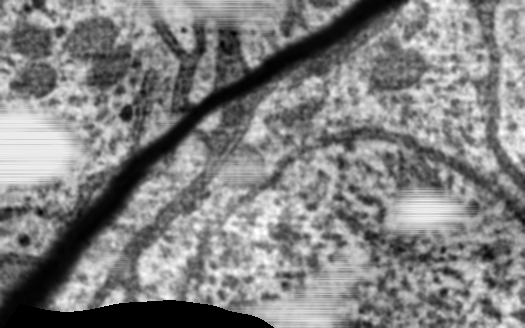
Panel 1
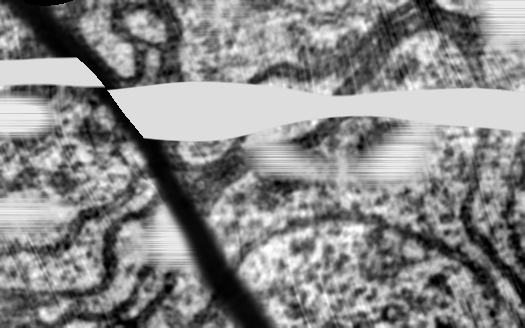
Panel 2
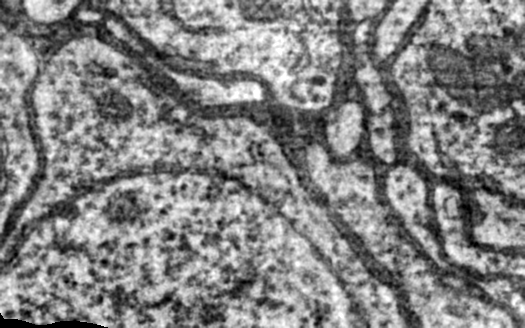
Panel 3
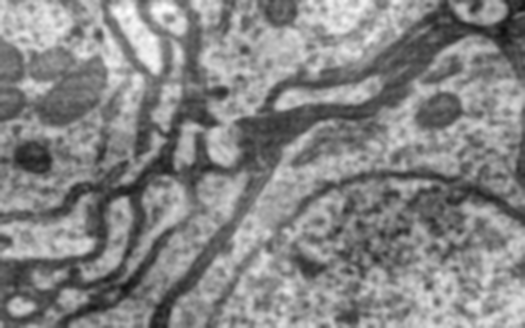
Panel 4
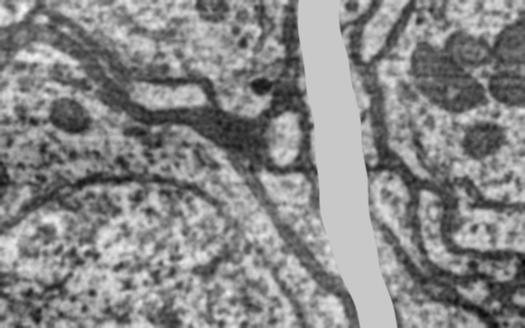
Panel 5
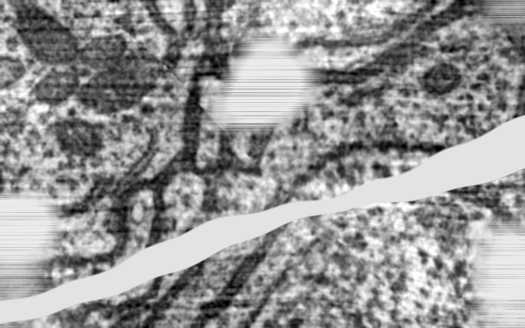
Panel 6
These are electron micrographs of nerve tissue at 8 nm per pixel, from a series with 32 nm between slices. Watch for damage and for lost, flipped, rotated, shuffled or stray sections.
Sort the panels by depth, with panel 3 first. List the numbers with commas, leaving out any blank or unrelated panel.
3, 6, 5, 4, 2, 1

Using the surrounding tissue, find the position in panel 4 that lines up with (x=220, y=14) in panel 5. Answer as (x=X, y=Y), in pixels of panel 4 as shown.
(x=271, y=20)

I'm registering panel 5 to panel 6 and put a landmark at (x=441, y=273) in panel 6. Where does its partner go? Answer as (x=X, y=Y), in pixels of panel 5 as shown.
(x=88, y=259)

